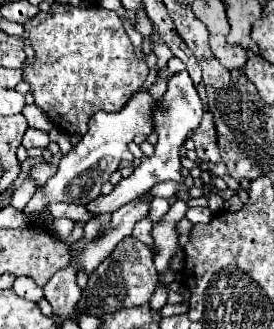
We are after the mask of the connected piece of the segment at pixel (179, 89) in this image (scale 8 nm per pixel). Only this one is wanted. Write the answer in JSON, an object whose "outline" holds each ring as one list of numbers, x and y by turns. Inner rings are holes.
{"outline":[[179,72,179,74,171,76,169,82,167,82,167,92,163,94,157,110,153,110,153,130,159,136,157,146,155,146,155,154,153,156,143,156,139,168,135,168,131,176,123,178,119,184,115,185,113,192,109,192,107,196,99,196,97,200,85,204,89,214,93,218,97,218,101,214,113,214,121,206,125,206,131,200,135,200,135,198,143,196,145,192,149,192,155,184,161,184,161,182,167,182,167,180,175,180,177,184,183,184,185,178,181,174,181,170,183,170,183,166,181,166,181,148,187,140,187,134,193,132,199,126,201,116,203,116,203,104,201,104,201,98,199,98,199,94,195,90,195,84,189,78,189,74]]}

